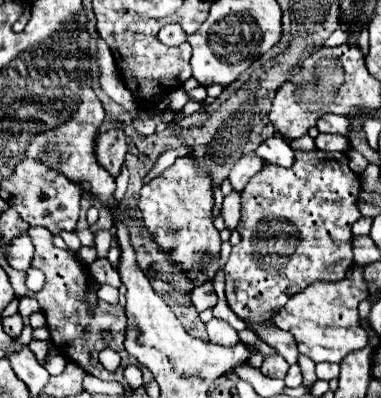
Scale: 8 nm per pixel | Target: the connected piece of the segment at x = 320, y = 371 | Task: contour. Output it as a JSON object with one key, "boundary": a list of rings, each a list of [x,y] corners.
{"boundary":[[[317,364],[317,378],[327,382],[339,378],[339,364]]]}

